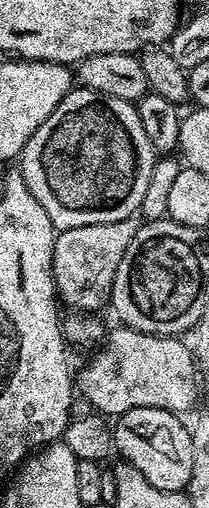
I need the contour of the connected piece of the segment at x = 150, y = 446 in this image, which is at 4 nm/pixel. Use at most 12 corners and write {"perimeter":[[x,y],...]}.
{"perimeter":[[163,408],[113,423],[113,447],[149,485],[193,477],[188,424]]}

